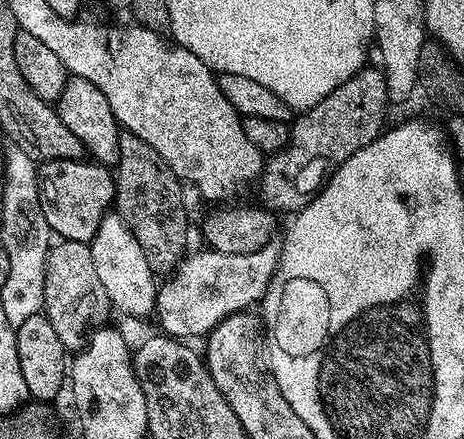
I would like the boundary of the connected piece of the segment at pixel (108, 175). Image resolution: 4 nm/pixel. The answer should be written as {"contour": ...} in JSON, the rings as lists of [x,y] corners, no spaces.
{"contour":[[[87,159],[44,161],[39,165],[39,202],[52,234],[62,240],[91,242],[114,200],[115,179],[108,166]]]}

